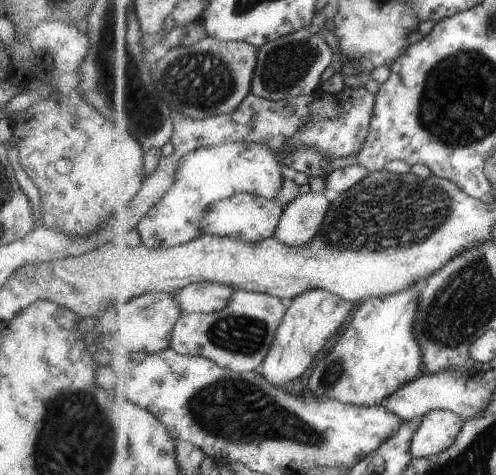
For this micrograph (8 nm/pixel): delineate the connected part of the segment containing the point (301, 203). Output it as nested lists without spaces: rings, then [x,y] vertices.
[[[324,192],[299,195],[285,208],[275,237],[294,248],[308,245],[320,234],[331,206]]]

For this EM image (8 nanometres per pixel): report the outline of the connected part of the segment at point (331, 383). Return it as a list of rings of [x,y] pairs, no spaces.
[[[424,283],[415,284],[395,295],[364,300],[359,308],[359,314],[355,312],[347,330],[343,331],[336,344],[333,343],[329,352],[324,353],[312,371],[309,390],[305,392],[309,396],[369,408],[381,405],[384,400],[395,395],[400,388],[413,382],[417,376],[419,377],[423,370],[424,358],[417,336],[415,336],[415,328],[417,328],[418,306],[423,285]]]

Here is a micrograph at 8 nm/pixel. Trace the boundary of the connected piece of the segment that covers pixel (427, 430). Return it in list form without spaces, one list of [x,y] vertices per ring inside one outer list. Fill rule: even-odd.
[[[445,409],[432,410],[422,419],[412,439],[414,457],[432,457],[451,448],[465,426],[465,418]]]

